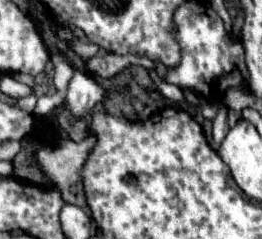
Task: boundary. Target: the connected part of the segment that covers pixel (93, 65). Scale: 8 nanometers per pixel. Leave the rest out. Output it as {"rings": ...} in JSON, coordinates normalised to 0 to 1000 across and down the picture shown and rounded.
{"rings":[[[405,222],[397,238],[351,238],[344,255],[328,255],[336,289],[397,331],[412,322],[435,322],[450,305],[466,305],[481,280],[496,272],[542,272],[557,289],[588,289],[588,264],[557,238],[511,238],[511,230],[435,230],[435,222]]]}

